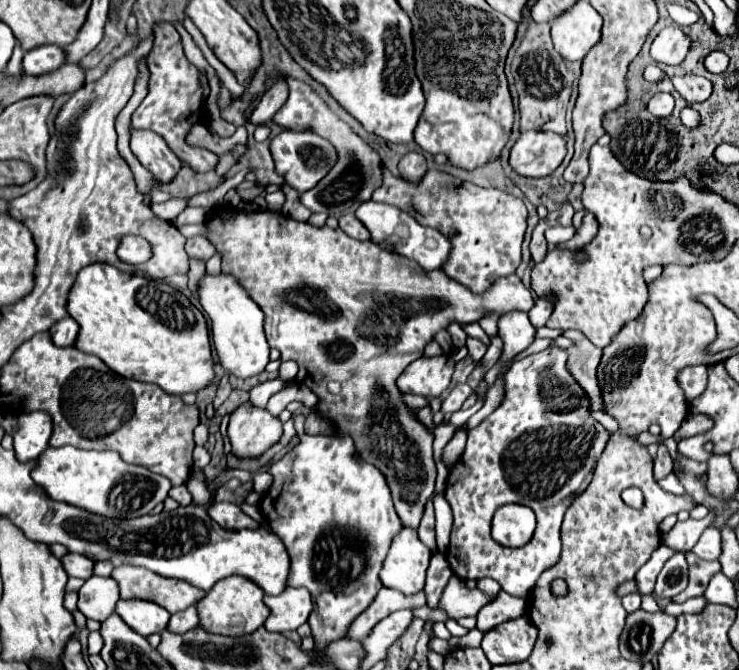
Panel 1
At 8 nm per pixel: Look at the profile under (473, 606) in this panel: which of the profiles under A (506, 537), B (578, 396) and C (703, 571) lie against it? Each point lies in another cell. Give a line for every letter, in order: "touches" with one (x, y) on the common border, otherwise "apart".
A: apart
B: touches (459, 576)
C: apart

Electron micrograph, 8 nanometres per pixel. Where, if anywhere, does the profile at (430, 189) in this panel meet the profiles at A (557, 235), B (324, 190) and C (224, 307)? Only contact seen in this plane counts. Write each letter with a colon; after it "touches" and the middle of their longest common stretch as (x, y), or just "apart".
A: apart
B: touches (379, 184)
C: apart

